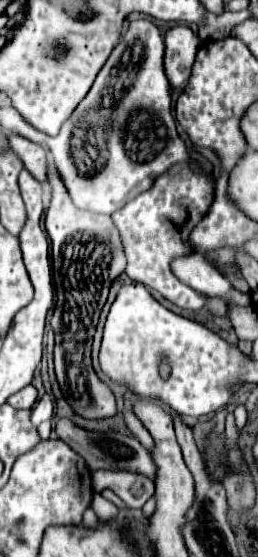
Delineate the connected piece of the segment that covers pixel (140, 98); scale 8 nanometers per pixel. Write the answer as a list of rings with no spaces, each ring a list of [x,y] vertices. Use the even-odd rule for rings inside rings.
[[[139,18],[129,24],[89,94],[73,110],[71,118],[67,118],[61,132],[55,138],[47,138],[47,146],[75,206],[101,214],[113,214],[123,208],[125,202],[149,190],[155,178],[165,174],[175,166],[175,162],[191,162],[195,170],[203,170],[195,160],[191,160],[185,142],[177,136],[175,118],[171,116],[171,88],[163,72],[163,36],[151,20]]]

